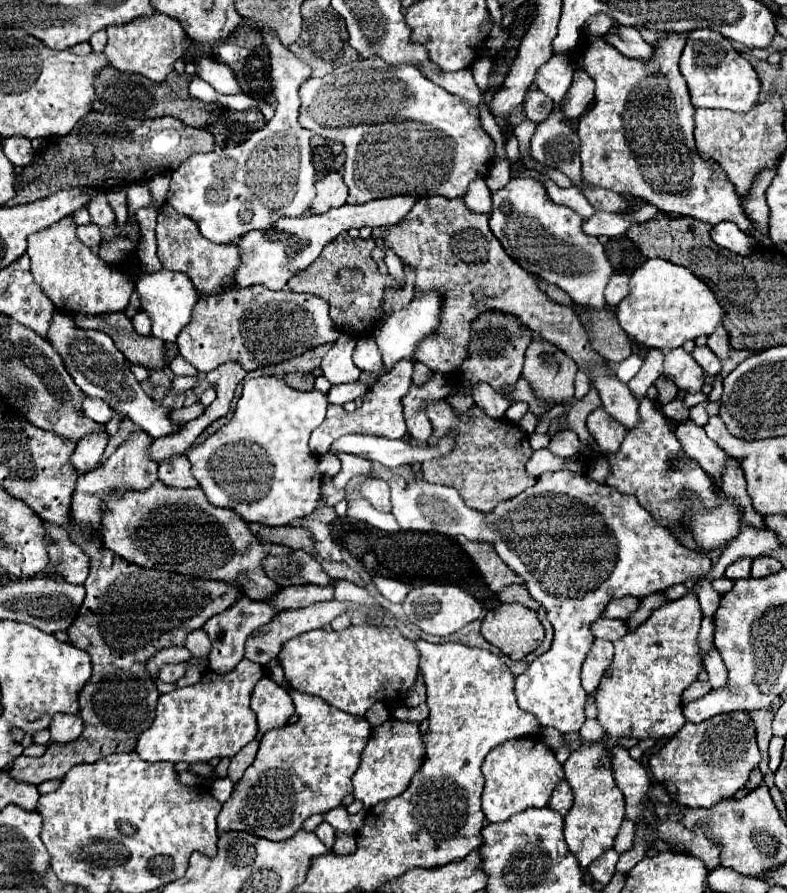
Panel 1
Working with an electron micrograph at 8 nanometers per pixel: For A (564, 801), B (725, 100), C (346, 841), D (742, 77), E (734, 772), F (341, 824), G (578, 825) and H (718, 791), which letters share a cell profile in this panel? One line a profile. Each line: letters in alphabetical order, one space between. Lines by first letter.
A
B D
C
E H
F
G

